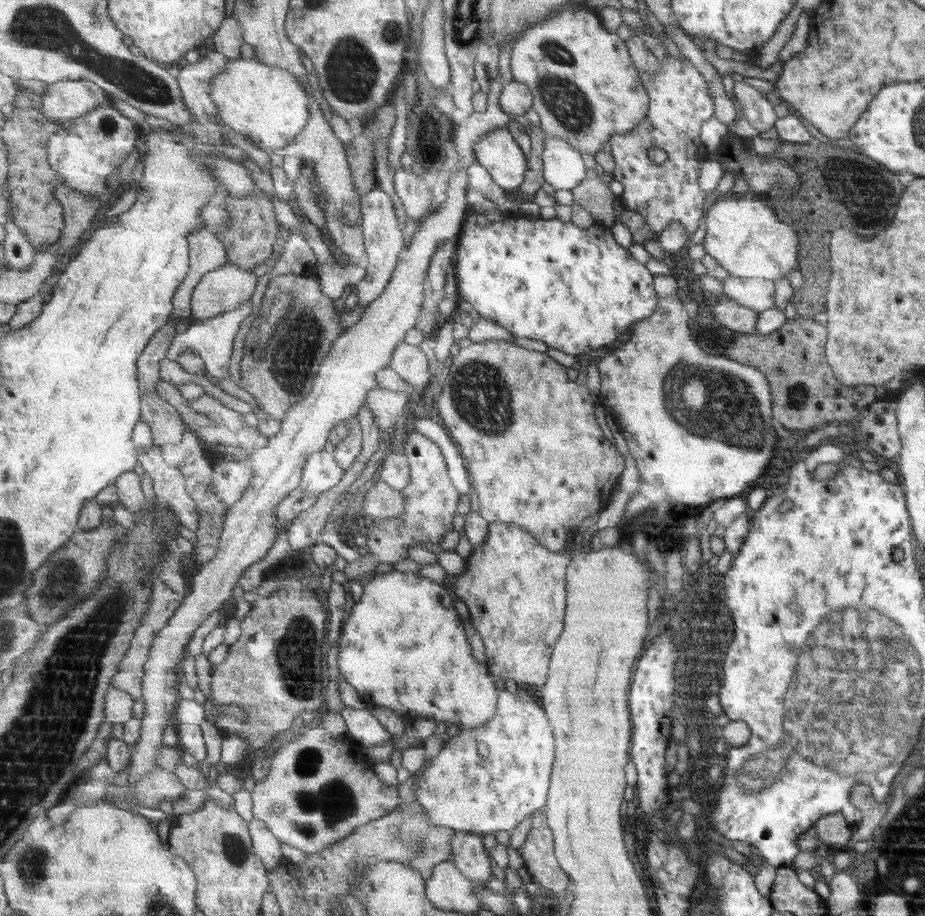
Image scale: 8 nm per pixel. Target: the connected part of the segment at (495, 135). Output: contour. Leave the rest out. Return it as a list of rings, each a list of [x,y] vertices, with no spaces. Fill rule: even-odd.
[[[510,127],[486,133],[476,144],[475,155],[507,192],[520,189],[527,181],[530,158]]]

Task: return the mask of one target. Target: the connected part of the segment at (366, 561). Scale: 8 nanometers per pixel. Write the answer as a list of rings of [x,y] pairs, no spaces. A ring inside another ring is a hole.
[[[418,431],[408,433],[408,439],[399,444],[406,452],[412,467],[410,487],[402,492],[406,498],[406,513],[402,517],[390,518],[384,522],[374,522],[370,535],[364,545],[368,546],[370,556],[356,560],[347,566],[348,576],[359,580],[368,572],[376,571],[380,564],[395,565],[402,559],[410,559],[410,550],[413,546],[422,543],[442,544],[446,536],[456,530],[455,522],[460,508],[460,490],[454,486],[448,470],[448,462],[442,454],[442,448]]]

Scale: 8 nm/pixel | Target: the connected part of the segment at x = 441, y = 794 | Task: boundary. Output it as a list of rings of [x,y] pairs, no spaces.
[[[505,689],[499,693],[499,710],[486,726],[464,728],[458,736],[446,737],[442,752],[428,760],[422,775],[418,772],[417,800],[427,808],[433,822],[440,826],[484,834],[500,830],[511,833],[518,824],[534,817],[549,804],[557,761],[557,740],[551,718],[536,691],[521,691],[516,695]]]

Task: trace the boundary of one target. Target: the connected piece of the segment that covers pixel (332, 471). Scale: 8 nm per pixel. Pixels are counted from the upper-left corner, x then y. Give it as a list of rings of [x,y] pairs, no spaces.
[[[331,448],[315,452],[304,471],[300,488],[319,499],[324,492],[340,486],[339,482],[345,477],[346,471],[338,464]]]

